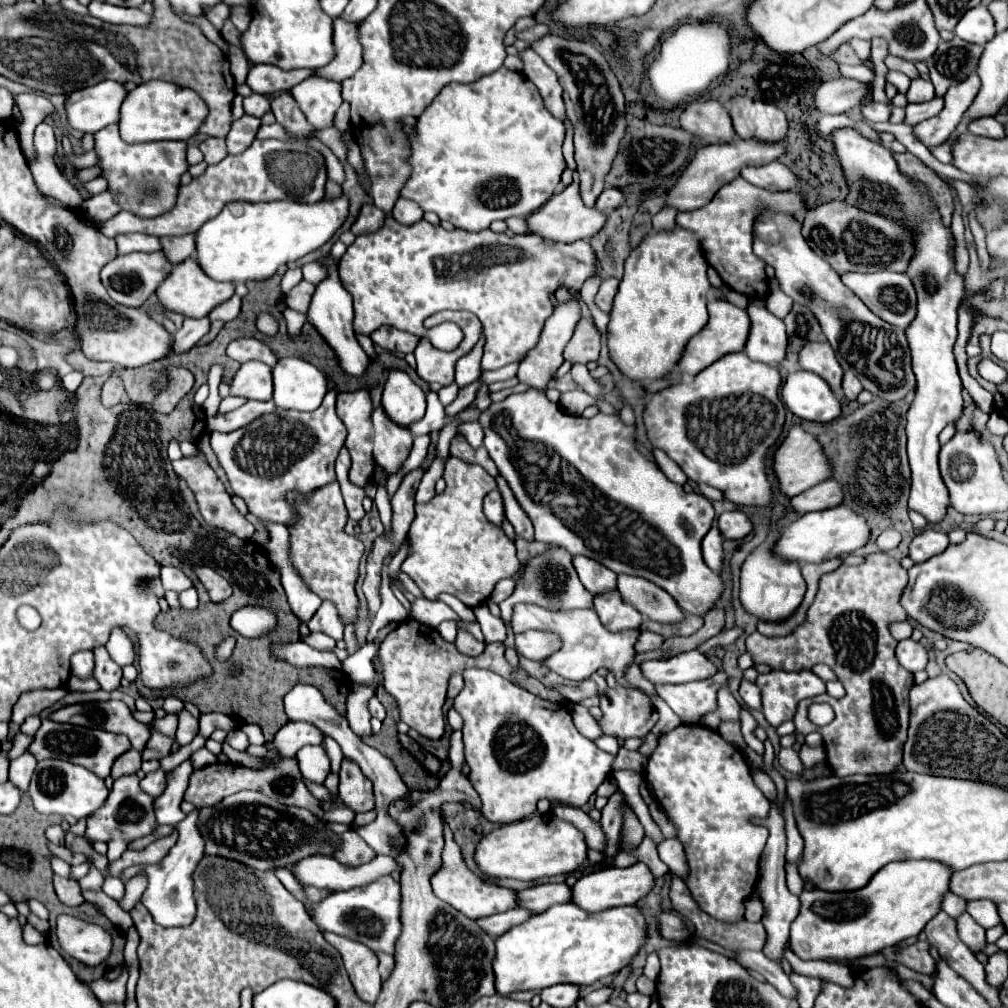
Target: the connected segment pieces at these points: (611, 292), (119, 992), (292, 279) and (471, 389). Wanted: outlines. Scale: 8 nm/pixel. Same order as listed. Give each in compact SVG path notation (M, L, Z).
M605 278L601 282L601 288L597 292L597 306L603 310L603 312L611 312L611 304L613 304L613 298L617 294L617 286L619 286L619 280L617 278Z
M127 970L117 980L109 981L105 978L91 982L91 992L101 1002L125 1002L125 984L127 984Z
M293 268L293 270L287 270L285 272L285 276L281 278L281 290L283 290L283 294L287 294L299 280L301 280L303 276L301 276L301 268Z
M477 380L477 382L473 382L471 386L463 388L463 390L459 392L459 396L457 396L449 406L445 406L445 414L447 414L447 416L455 416L457 412L461 412L461 410L465 410L467 406L471 406L471 402L473 402L477 390L479 390L479 384L481 384L481 382Z

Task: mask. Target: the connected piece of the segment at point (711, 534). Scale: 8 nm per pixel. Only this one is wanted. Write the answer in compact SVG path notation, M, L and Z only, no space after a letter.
M713 526L703 538L703 558L711 570L715 572L723 570L723 538L717 526Z

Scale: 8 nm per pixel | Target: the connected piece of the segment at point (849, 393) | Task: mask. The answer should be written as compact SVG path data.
M845 372L843 376L843 394L847 400L855 400L857 394L863 390L859 378L853 374L853 372Z

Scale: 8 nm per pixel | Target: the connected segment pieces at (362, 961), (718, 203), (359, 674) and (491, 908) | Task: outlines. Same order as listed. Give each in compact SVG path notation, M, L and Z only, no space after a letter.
M325 932L325 938L343 956L343 964L355 988L355 994L363 1002L375 1004L381 992L381 976L377 970L377 956L373 954L373 950L351 938L343 938L331 932Z
M741 176L719 188L719 192L713 196L711 204L695 210L695 212L679 212L677 214L677 226L685 230L693 230L701 234L701 248L705 252L707 262L719 272L721 280L725 286L731 290L737 290L745 296L755 296L755 298L765 298L769 292L767 286L767 276L765 276L765 264L759 260L751 246L753 246L753 224L765 206L763 200L777 200L777 208L783 214L795 214L803 212L807 208L803 194L795 192L779 192L779 194L769 194L763 188L757 188L743 180Z
M367 642L361 650L357 650L355 654L351 654L343 660L343 670L349 674L351 681L373 684L375 691L381 686L376 673L373 672L373 666L371 666L371 660L377 656L377 652L379 652L379 646L375 642Z
M445 826L445 848L443 848L443 868L431 878L431 886L435 896L439 896L441 900L445 900L447 904L451 904L453 908L457 908L459 912L463 912L467 918L483 918L483 916L491 916L491 914L499 914L505 910L515 908L515 890L511 888L503 888L497 884L489 884L485 880L481 880L479 876L475 876L465 860L461 858L459 846L453 840L453 834L449 830L449 826Z

